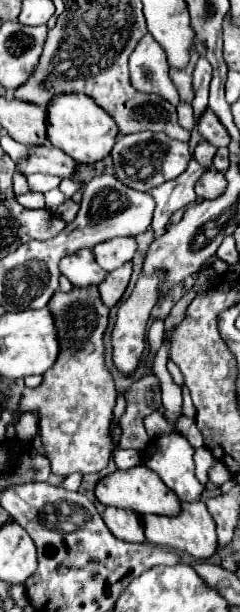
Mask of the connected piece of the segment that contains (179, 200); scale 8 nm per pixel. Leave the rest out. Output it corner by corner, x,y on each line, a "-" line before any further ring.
191,160
189,168
181,176
177,176
175,180
169,180
149,192
157,202
153,224
151,224
155,238
159,238
159,234
163,234
163,230
167,230
167,224
171,222
173,214
177,214
187,204
195,202
193,188
203,172
205,172
205,168
201,168
195,160

